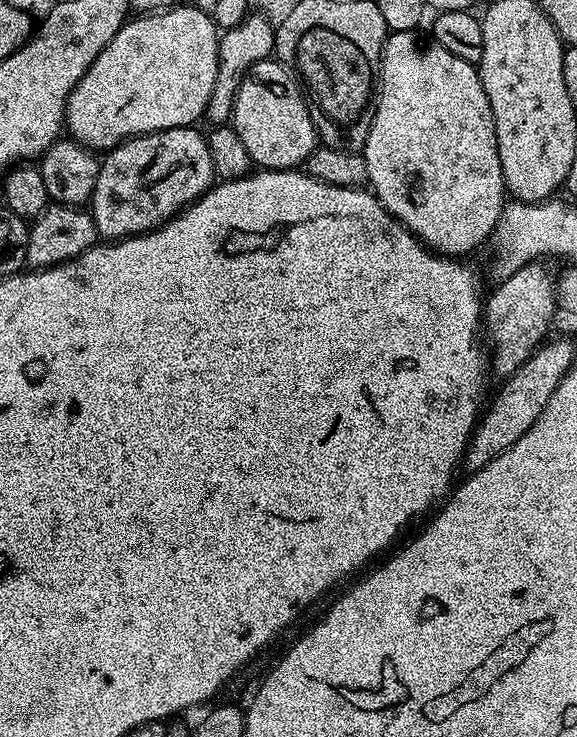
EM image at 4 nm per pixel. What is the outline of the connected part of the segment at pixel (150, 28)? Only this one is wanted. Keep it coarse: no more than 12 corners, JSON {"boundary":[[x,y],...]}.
{"boundary":[[195,6],[129,19],[64,109],[111,150],[207,113],[221,33]]}

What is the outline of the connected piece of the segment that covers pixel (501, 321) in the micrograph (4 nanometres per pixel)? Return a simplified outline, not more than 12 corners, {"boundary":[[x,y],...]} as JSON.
{"boundary":[[544,262],[499,281],[482,306],[493,377],[512,376],[558,315]]}

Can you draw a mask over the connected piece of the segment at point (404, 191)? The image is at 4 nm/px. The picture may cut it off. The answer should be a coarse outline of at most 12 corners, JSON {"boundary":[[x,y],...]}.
{"boundary":[[384,41],[371,191],[464,258],[506,189],[477,65]]}

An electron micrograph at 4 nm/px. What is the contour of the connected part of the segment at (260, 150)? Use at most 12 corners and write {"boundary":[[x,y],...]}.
{"boundary":[[279,59],[242,78],[230,126],[260,170],[318,147],[310,105]]}

